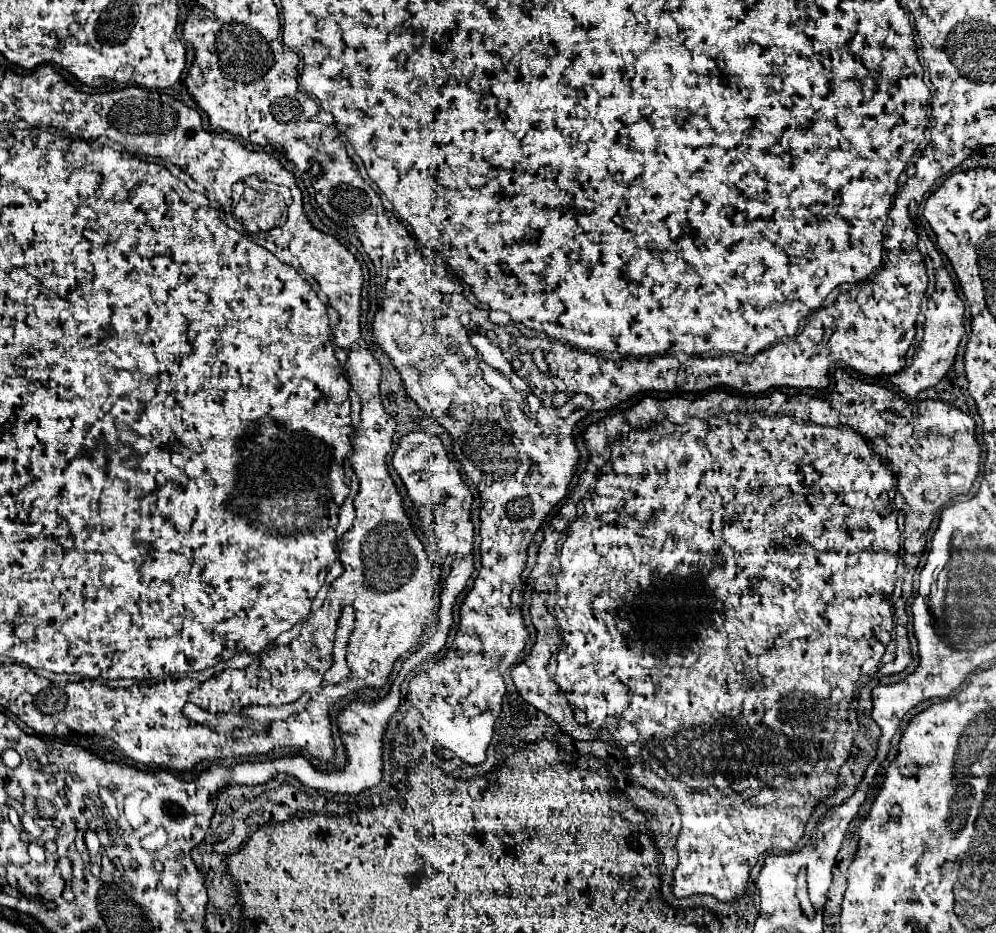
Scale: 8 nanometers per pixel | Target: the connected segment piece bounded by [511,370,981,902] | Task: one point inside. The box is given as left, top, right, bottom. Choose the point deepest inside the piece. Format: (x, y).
(760, 517)

